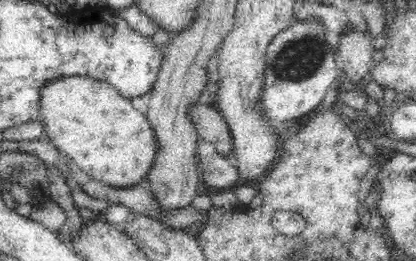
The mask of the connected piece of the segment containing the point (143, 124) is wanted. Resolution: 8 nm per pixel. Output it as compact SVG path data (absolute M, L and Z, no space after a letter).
M60 77L53 79L52 81L46 82L41 87L39 110L39 120L42 124L44 124L45 135L49 137L52 145L58 149L61 157L64 157L67 161L71 162L75 168L82 169L95 180L117 188L130 187L140 183L144 184L146 174L148 173L148 170L151 170L151 165L153 164L158 149L154 130L150 125L144 109L132 106L131 99L124 98L124 96L120 95L120 92L114 89L114 87L112 87L109 83L90 79L88 77Z

